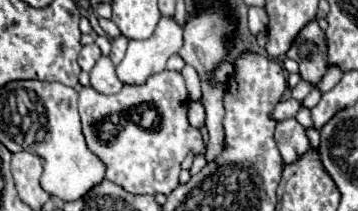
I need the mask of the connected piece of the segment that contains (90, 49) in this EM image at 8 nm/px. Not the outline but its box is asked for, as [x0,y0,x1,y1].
[79,44,101,72]

